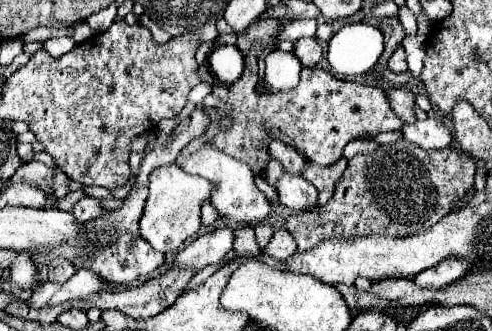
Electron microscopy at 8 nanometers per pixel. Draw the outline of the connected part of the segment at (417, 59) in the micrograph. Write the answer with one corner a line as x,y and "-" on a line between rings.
415,34
411,38
403,40
403,48
407,54
407,68
415,80
421,80
421,68
423,68
423,56
425,56
425,42
427,38
423,34

